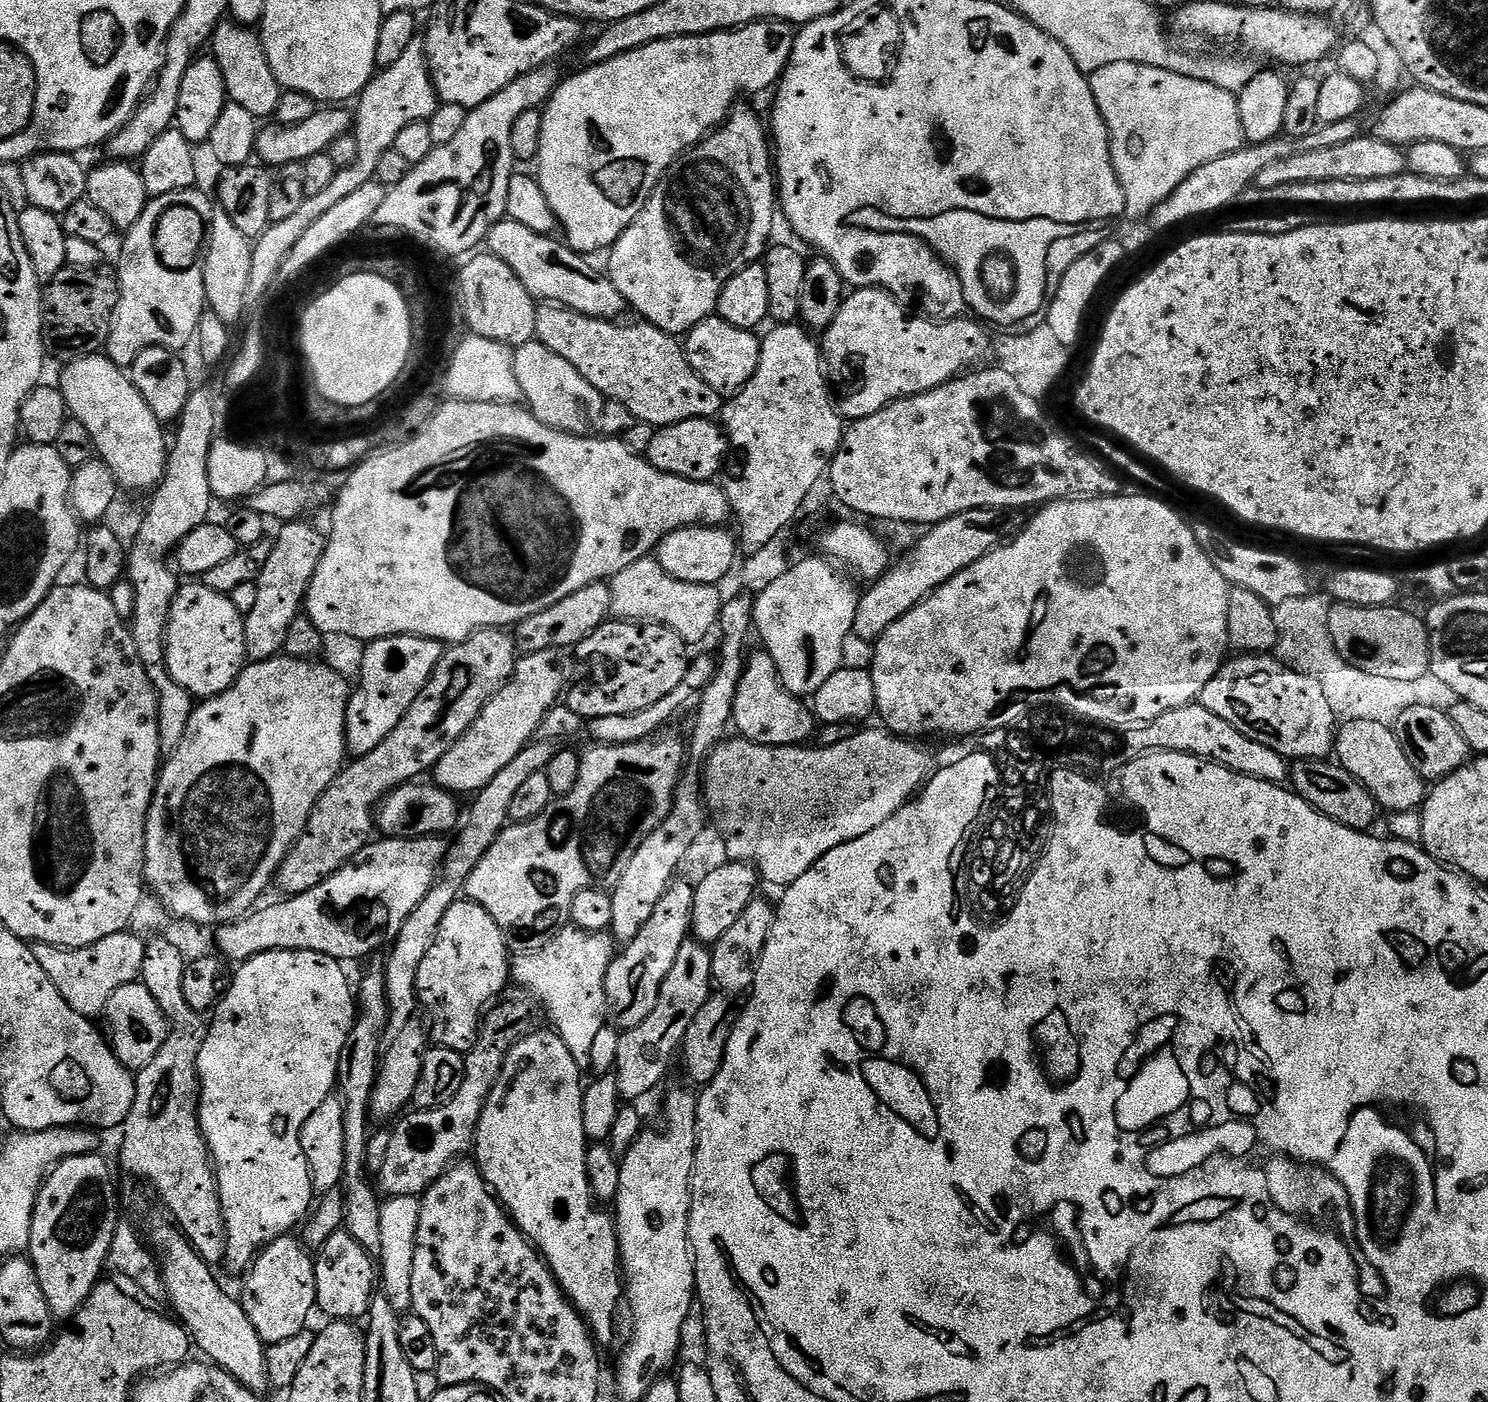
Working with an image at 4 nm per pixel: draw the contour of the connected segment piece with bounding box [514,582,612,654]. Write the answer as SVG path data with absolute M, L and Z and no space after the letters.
M607 583L582 586L582 590L574 590L562 602L554 602L546 610L538 614L530 614L530 618L521 620L514 628L514 639L521 653L541 652L558 648L561 650L575 649L587 636L594 634L598 626L609 619L612 603L610 602L611 587Z

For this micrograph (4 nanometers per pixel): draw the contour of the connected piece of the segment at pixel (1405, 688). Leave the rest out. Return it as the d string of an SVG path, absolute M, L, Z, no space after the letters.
M1316 595L1290 598L1275 605L1274 622L1280 631L1280 641L1275 651L1289 668L1316 679L1337 721L1382 722L1392 726L1398 718L1402 718L1404 711L1410 710L1410 706L1434 706L1448 712L1455 704L1461 703L1460 696L1454 694L1453 688L1437 676L1429 674L1414 678L1414 682L1397 682L1391 678L1374 678L1374 674L1366 674L1366 670L1350 666L1327 637L1329 601L1323 595Z

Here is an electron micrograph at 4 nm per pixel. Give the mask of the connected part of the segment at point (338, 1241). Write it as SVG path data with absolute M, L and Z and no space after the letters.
M347 1230L335 1232L315 1253L316 1308L328 1315L329 1321L356 1322L367 1317L368 1307L378 1292L377 1261Z

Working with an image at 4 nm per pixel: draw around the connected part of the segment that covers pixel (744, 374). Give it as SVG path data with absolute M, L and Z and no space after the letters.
M710 315L698 322L683 337L684 356L692 369L722 398L731 398L741 392L754 378L754 370L758 370L760 361L761 337L755 331L738 326L730 326L721 316Z

